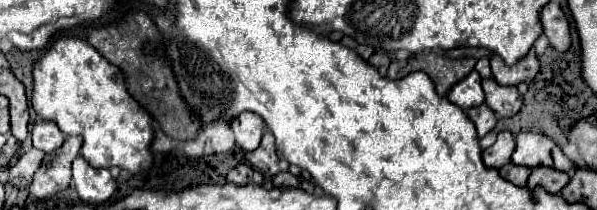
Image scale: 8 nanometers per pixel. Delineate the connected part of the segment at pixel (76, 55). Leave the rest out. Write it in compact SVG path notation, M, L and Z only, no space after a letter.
M59 37L49 51L33 65L33 97L31 105L37 113L37 117L55 121L59 129L65 135L79 135L83 137L83 147L81 155L87 159L89 165L93 167L119 167L129 173L147 173L153 167L153 153L151 153L151 143L155 137L153 123L155 119L151 113L135 101L129 91L127 91L127 77L125 73L111 65L97 49L93 49L89 43L75 39L75 37Z

